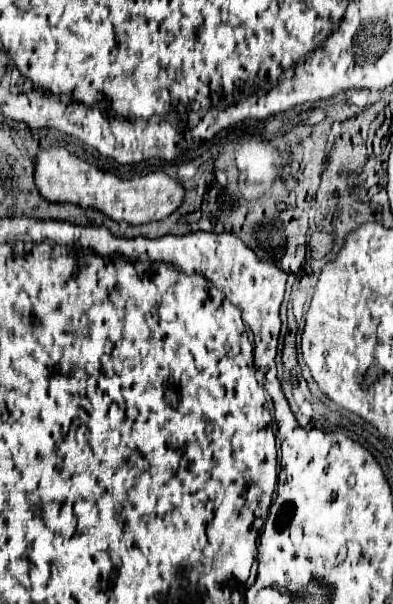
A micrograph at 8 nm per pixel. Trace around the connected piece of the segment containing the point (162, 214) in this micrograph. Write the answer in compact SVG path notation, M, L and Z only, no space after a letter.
M63 145L41 149L35 155L33 163L35 163L35 185L41 197L49 201L75 203L83 209L97 209L117 223L125 221L129 225L143 225L165 219L183 203L185 195L183 183L169 177L163 171L131 179L119 179L111 173L101 171L97 165L91 165L85 159L77 157Z

